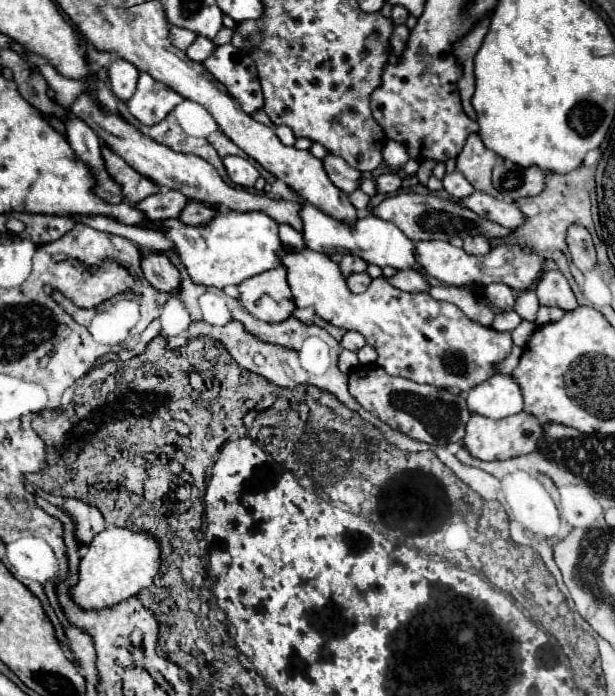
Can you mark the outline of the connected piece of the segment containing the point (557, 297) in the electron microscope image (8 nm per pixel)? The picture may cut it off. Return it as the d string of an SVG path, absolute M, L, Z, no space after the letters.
M544 270L536 282L536 296L542 306L574 310L578 306L574 292L560 270Z

